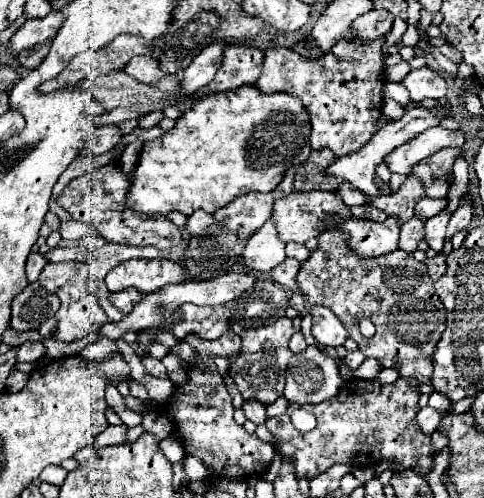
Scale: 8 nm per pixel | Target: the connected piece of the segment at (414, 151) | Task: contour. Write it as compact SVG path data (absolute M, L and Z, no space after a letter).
M435 126L427 132L423 132L421 136L417 136L415 140L395 148L391 154L387 154L383 158L383 162L387 164L389 172L393 174L411 174L413 166L417 166L421 160L429 158L431 154L439 152L441 148L461 148L465 142L465 136L461 130L445 130L441 126Z

